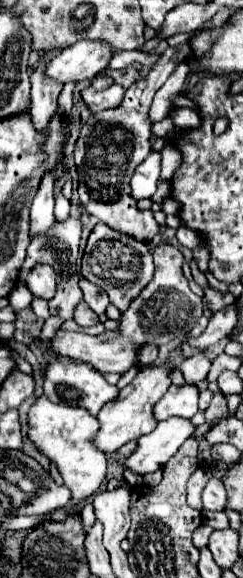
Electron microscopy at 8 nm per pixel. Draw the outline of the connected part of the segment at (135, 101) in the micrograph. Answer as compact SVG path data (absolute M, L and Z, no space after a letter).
M181 44L177 48L167 48L159 62L151 68L147 78L135 82L125 90L125 100L113 110L103 110L93 114L81 128L79 140L75 144L75 164L79 172L79 198L87 214L97 216L103 224L113 230L149 242L161 232L161 226L153 218L151 210L139 210L135 198L131 198L131 174L151 152L151 126L149 108L155 92L165 84L165 80L175 72L175 68L187 58L189 46Z

